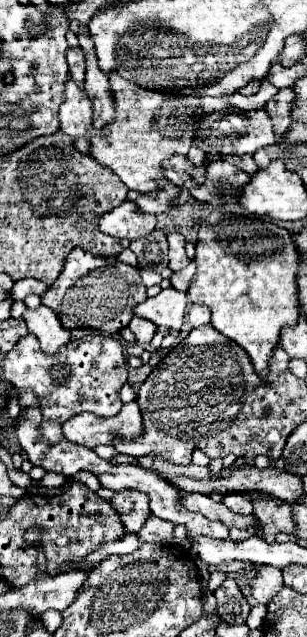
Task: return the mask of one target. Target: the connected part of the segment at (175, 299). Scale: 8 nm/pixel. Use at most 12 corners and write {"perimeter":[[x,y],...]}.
{"perimeter":[[169,287],[135,305],[133,315],[179,331],[185,293]]}

